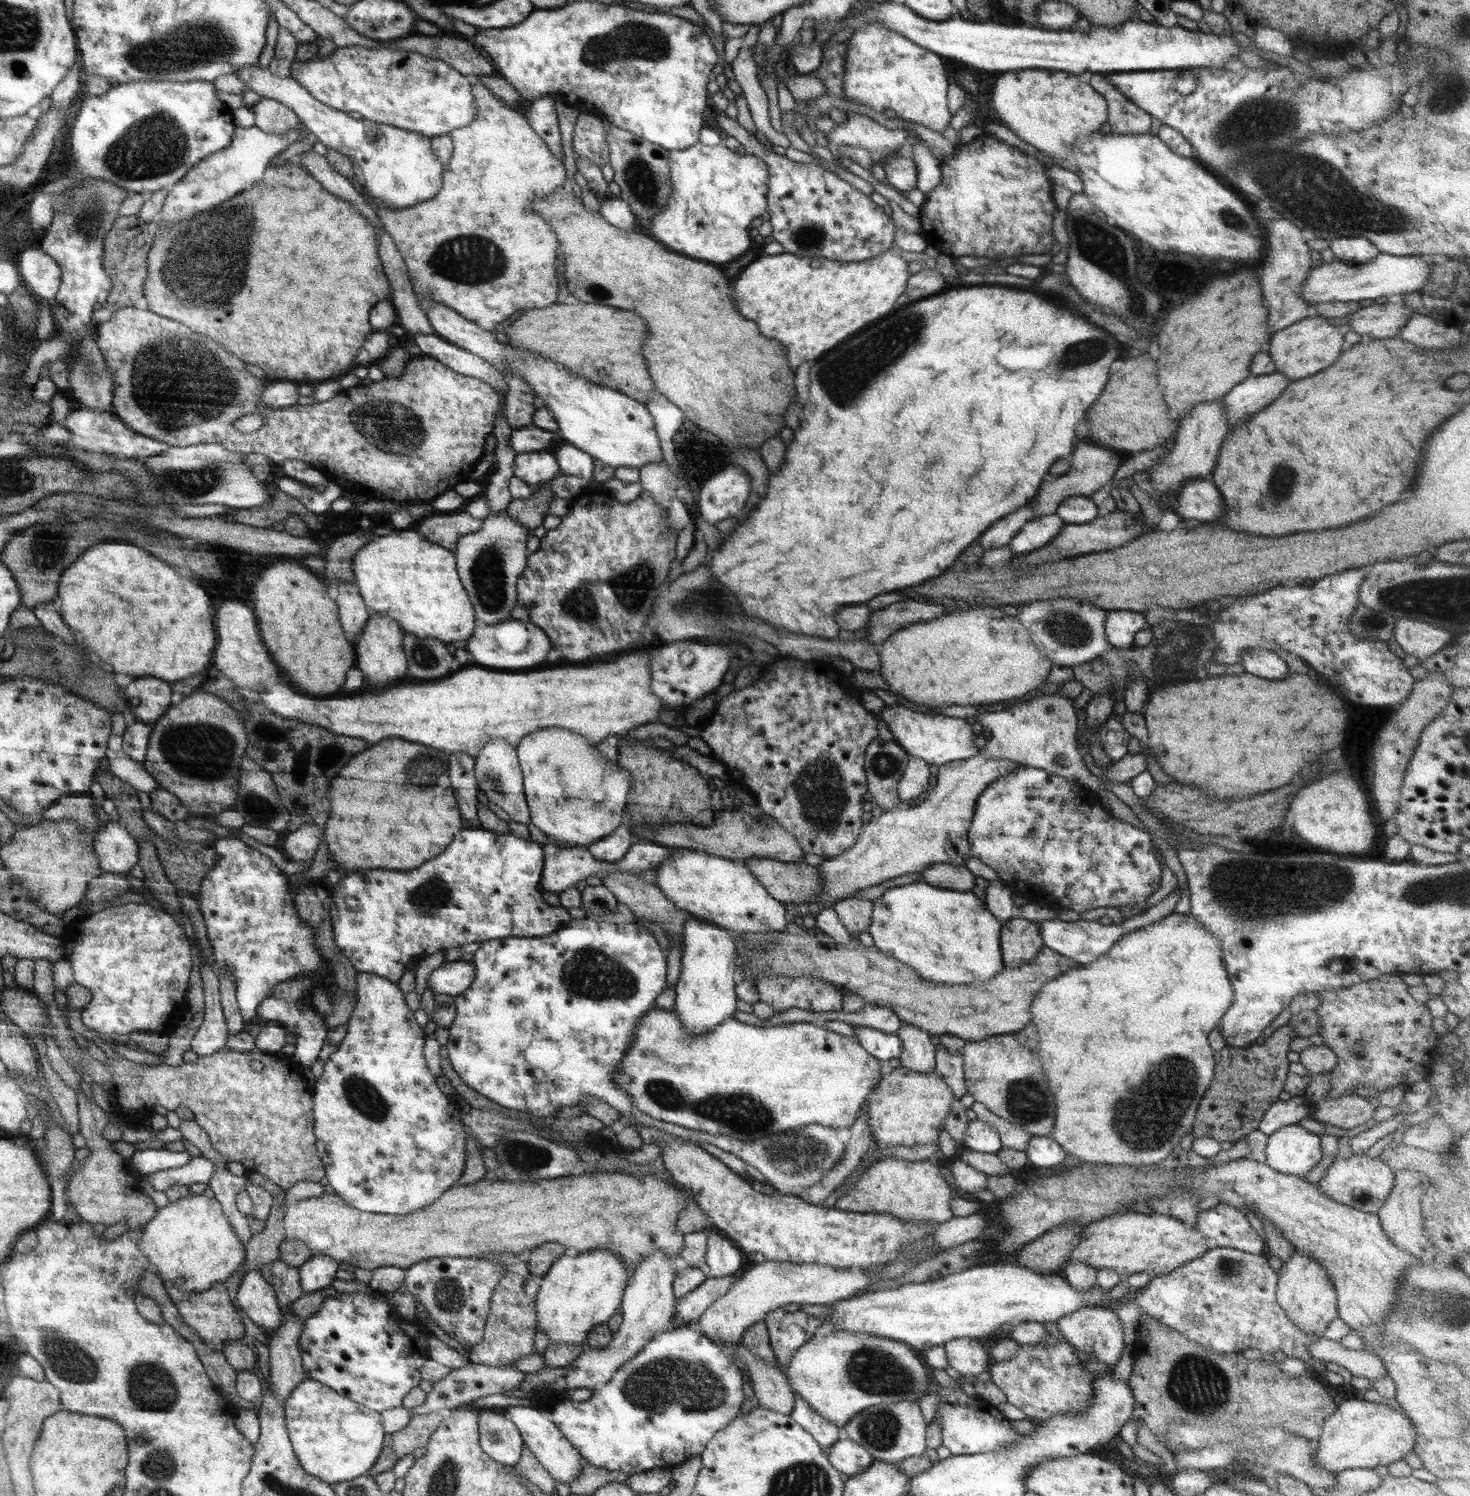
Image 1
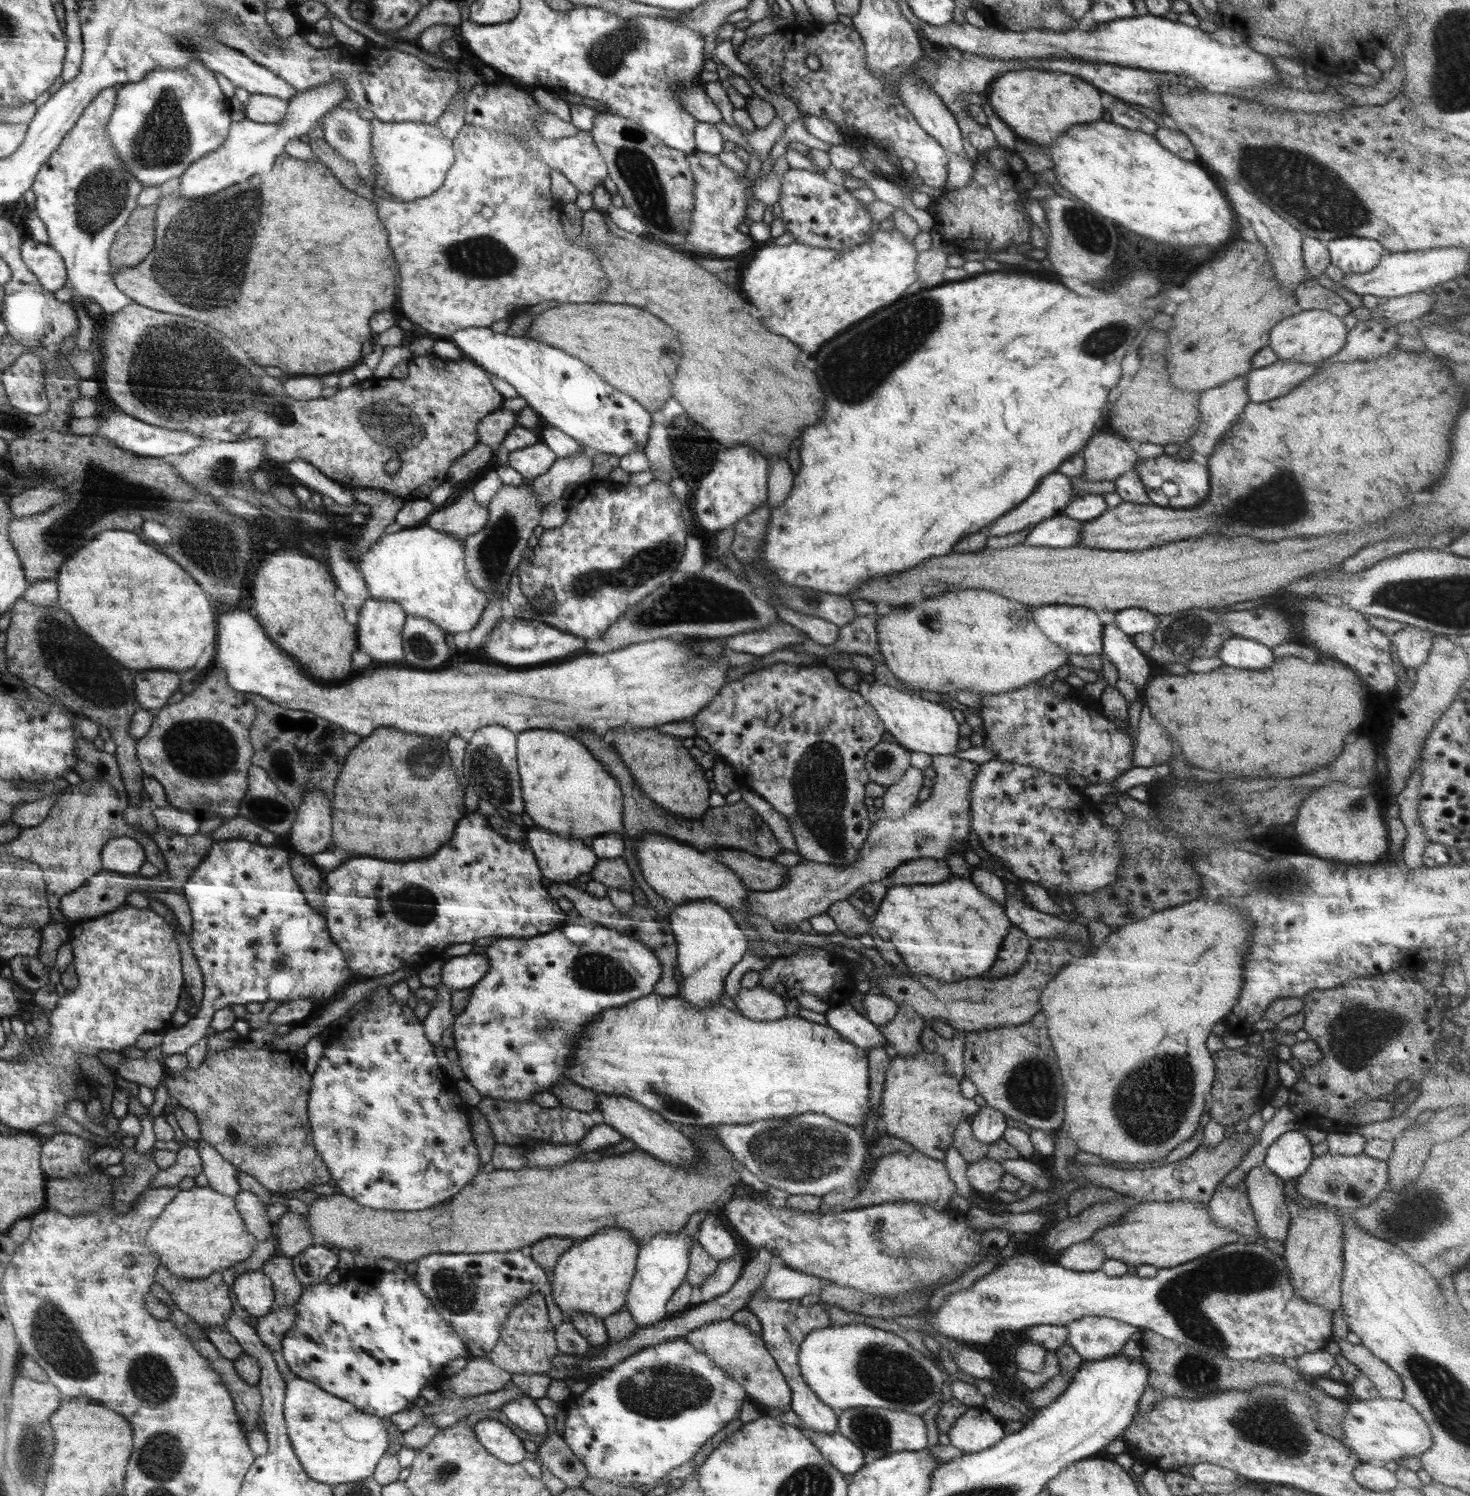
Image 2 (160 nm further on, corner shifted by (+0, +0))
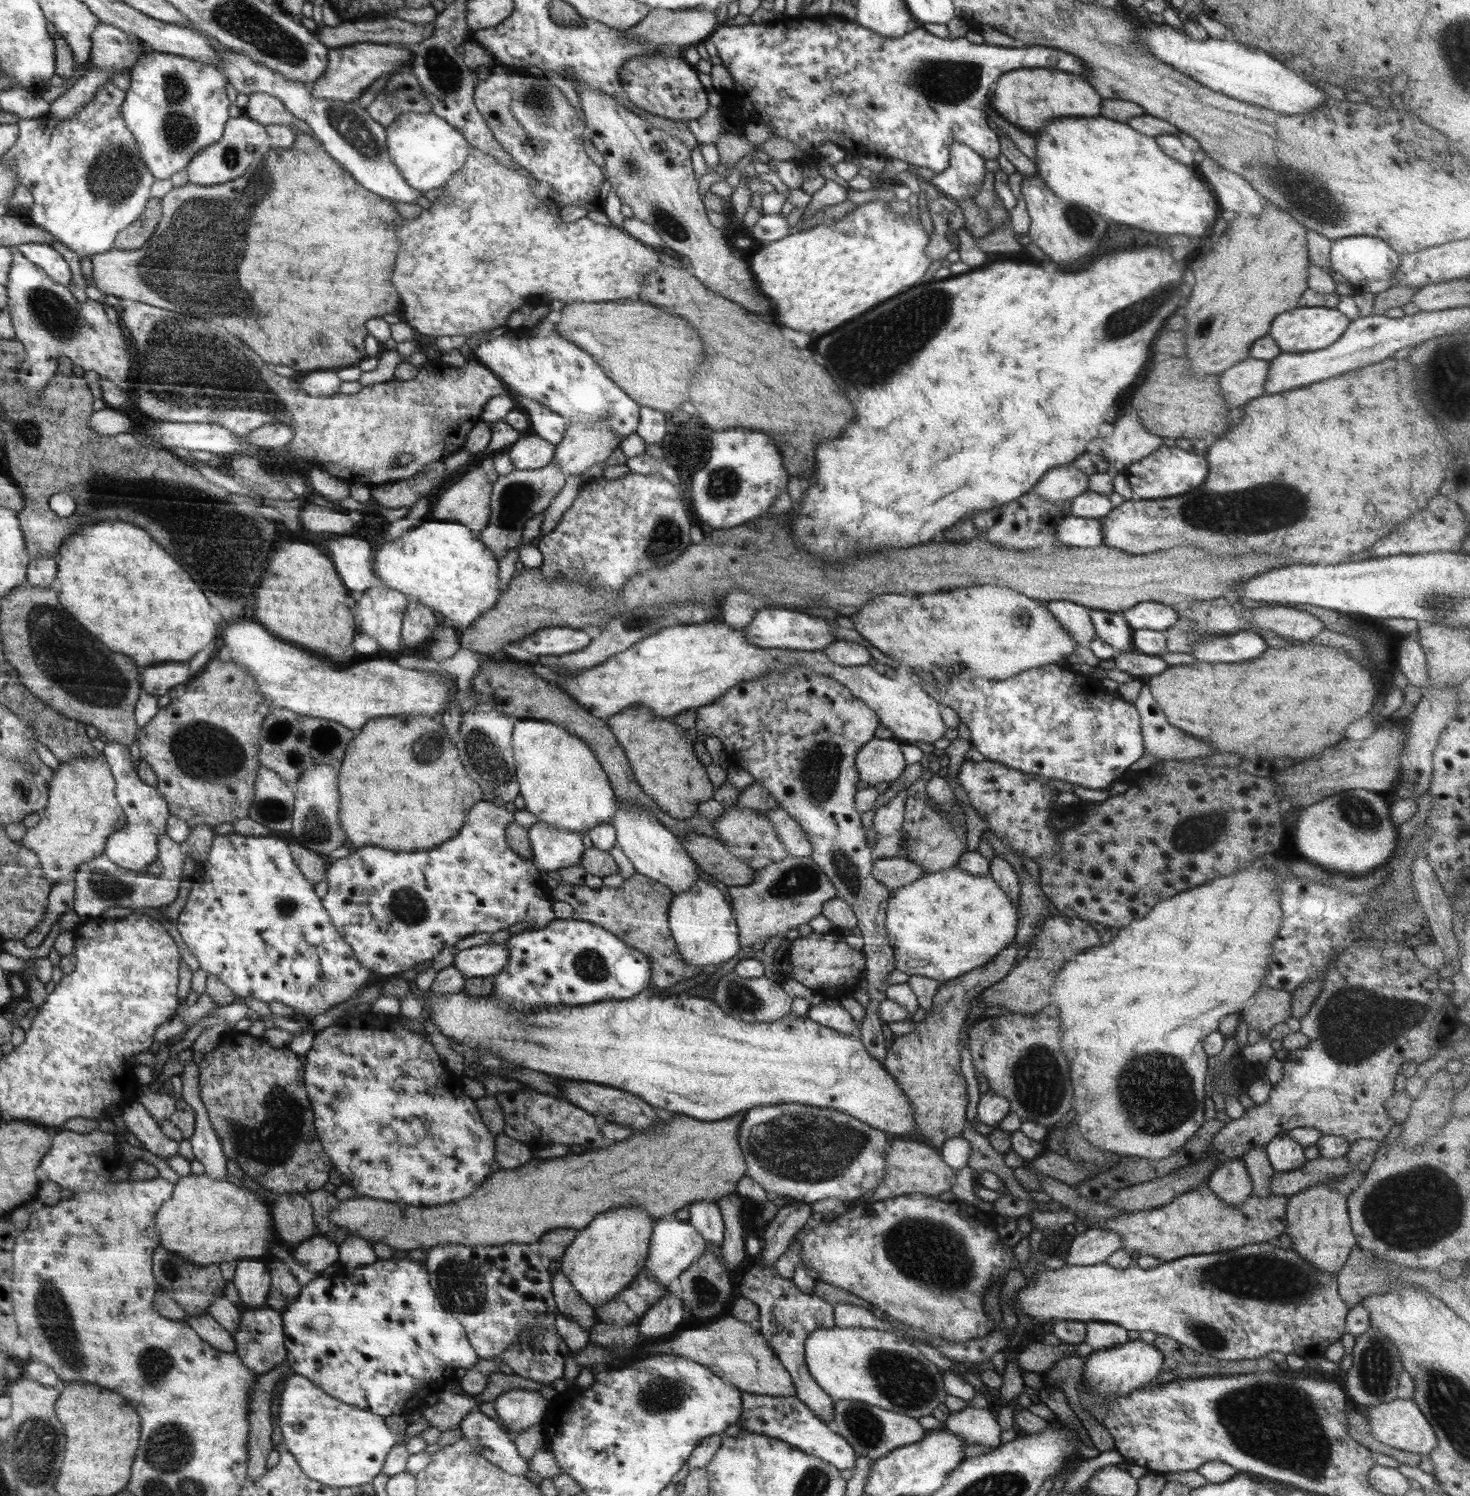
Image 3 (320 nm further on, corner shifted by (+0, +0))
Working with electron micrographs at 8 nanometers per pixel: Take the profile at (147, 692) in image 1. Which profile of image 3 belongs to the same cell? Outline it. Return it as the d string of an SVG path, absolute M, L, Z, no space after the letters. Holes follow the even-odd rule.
M158 664L142 672L142 686L150 694L164 698L172 688L178 684L187 684L191 678L189 664Z

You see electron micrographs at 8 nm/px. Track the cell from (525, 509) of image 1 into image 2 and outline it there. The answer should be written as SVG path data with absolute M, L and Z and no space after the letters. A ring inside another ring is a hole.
M584 447L579 455L557 457L557 463L546 472L546 475L538 476L532 481L531 488L538 496L542 508L564 498L565 490L571 485L585 484L593 477L595 453L596 451Z

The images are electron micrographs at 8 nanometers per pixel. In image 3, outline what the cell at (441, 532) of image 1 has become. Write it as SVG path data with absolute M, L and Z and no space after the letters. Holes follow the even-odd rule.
M481 465L469 467L456 483L448 486L436 500L432 508L432 516L436 521L453 521L465 524L468 528L480 533L489 524L492 514L493 483L488 480Z

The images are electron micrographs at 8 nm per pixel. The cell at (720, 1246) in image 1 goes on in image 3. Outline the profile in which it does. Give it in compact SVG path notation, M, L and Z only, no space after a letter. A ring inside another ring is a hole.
M703 1200L689 1204L689 1223L704 1237L708 1248L720 1247L724 1238L724 1221L714 1201Z

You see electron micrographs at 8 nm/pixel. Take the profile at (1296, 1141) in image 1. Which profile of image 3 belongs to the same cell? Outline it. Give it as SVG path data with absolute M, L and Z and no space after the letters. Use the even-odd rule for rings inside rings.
M1286 1133L1274 1137L1264 1147L1272 1168L1277 1172L1298 1170L1308 1161L1304 1155L1304 1147Z

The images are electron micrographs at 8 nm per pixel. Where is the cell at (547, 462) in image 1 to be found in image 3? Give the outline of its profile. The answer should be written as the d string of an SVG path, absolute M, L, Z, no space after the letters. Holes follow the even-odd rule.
M533 432L523 434L522 438L506 450L516 470L528 471L548 466L554 460L556 446L544 437Z

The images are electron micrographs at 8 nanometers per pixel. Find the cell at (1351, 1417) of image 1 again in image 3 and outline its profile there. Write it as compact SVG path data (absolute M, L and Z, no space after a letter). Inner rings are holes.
M1395 1399L1380 1405L1372 1406L1365 1410L1367 1420L1366 1424L1370 1426L1370 1434L1386 1444L1408 1452L1429 1455L1434 1448L1438 1447L1438 1440L1432 1426L1420 1408L1416 1406L1414 1400Z

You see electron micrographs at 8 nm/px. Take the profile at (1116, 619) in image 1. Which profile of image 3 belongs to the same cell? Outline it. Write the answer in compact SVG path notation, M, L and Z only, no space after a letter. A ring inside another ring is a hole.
M1146 601L1125 610L1123 617L1133 630L1165 631L1179 619L1179 614L1175 606Z

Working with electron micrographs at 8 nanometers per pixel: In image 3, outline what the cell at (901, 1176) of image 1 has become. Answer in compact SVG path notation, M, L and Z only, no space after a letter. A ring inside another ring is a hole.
M893 1140L889 1144L884 1160L886 1168L883 1180L875 1188L873 1195L865 1197L864 1201L894 1199L910 1193L938 1197L940 1193L951 1190L952 1185L956 1182L956 1171L948 1166L938 1150L931 1148L930 1145L920 1144L912 1140Z

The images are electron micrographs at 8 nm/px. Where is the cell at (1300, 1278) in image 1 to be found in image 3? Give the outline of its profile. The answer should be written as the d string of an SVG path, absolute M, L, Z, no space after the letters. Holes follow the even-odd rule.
M1325 1182L1289 1196L1286 1232L1293 1242L1293 1250L1319 1271L1336 1276L1357 1246L1356 1235L1350 1224L1347 1198Z

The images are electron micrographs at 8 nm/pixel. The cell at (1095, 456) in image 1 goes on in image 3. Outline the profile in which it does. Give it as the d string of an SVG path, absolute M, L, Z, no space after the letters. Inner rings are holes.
M1122 416L1112 422L1114 430L1112 436L1100 438L1102 453L1108 462L1108 471L1115 474L1124 474L1130 464L1142 460L1163 446L1160 436L1146 432L1140 419L1134 416Z

